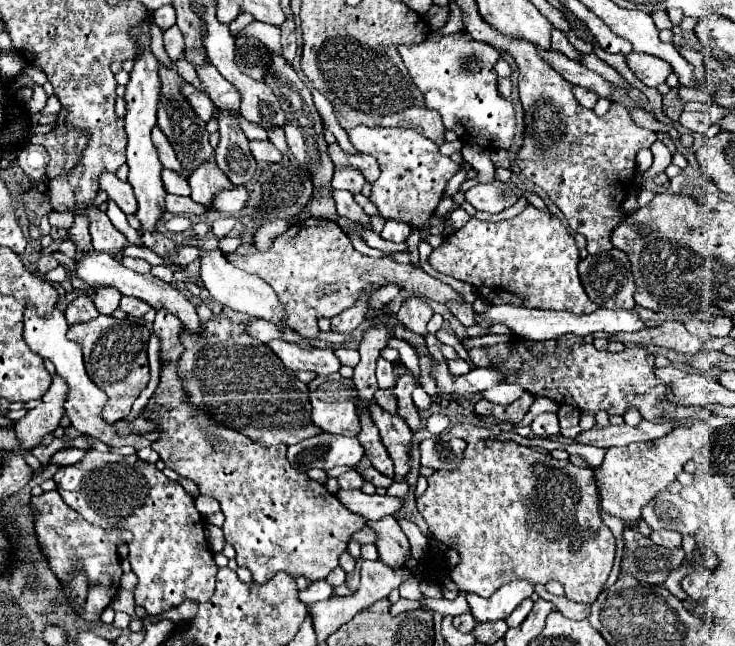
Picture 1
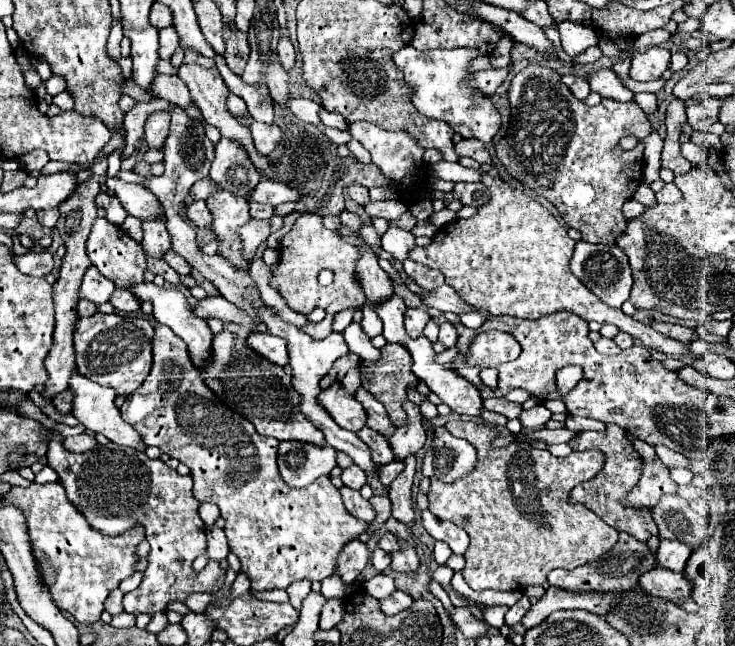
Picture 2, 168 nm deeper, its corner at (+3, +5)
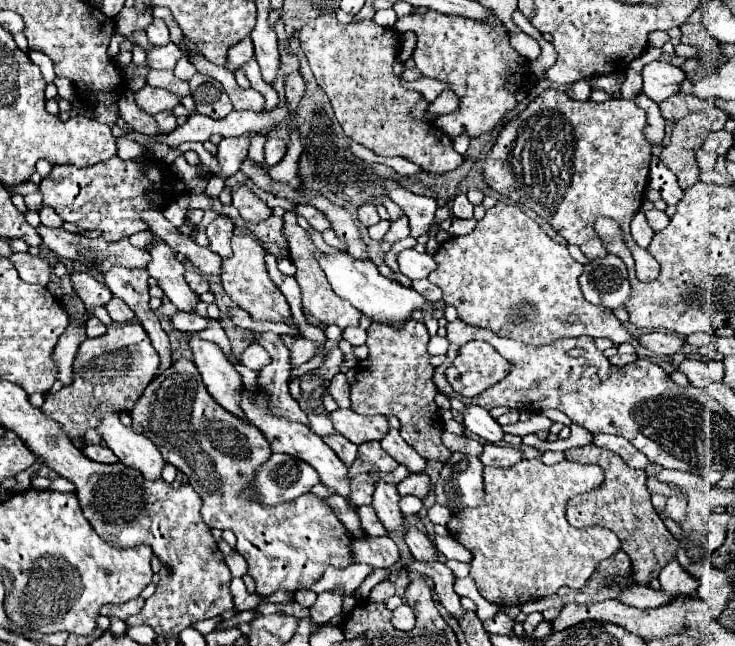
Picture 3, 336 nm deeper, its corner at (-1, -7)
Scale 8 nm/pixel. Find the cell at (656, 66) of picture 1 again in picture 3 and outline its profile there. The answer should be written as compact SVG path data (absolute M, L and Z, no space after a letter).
M650 62L644 66L642 70L642 78L644 78L644 88L642 92L654 100L656 104L664 102L666 98L670 98L672 94L680 92L680 82L686 78L684 72L676 66L672 66L670 62Z

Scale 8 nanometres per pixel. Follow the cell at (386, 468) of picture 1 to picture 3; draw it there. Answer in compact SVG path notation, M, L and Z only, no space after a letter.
M366 442L358 450L358 458L356 458L354 466L358 466L359 469L353 469L353 465L349 467L348 476L350 479L359 473L370 472L374 469L380 470L380 472L392 472L392 470L396 470L398 462L382 450L380 442Z

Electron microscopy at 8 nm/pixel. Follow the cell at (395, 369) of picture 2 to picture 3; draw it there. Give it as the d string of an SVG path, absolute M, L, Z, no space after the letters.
M408 320L400 330L372 322L367 330L366 346L370 356L360 360L356 366L356 384L352 386L352 410L358 414L388 414L400 420L402 438L426 460L446 462L450 458L450 450L442 444L440 434L444 422L436 416L438 406L432 402L438 394L438 388L432 380L434 366L430 364L428 346L428 330L424 322Z

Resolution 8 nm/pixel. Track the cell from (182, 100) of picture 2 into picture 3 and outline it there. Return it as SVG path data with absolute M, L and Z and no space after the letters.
M144 86L134 96L136 96L136 104L142 110L146 110L148 114L158 114L162 110L172 110L182 100L174 92L168 92L168 90L162 90L162 88L152 88L152 86Z

